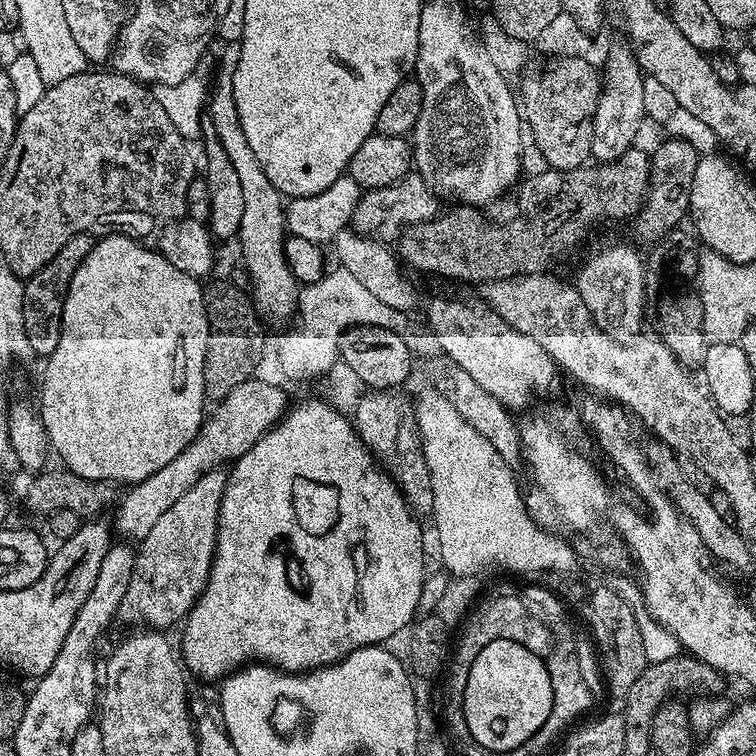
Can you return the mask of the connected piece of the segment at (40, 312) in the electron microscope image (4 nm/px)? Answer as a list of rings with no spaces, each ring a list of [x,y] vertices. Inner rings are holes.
[[[87,232],[70,238],[70,242],[66,242],[66,246],[62,246],[62,250],[58,250],[58,254],[54,254],[54,258],[50,258],[50,262],[46,262],[46,266],[42,266],[42,270],[38,270],[33,276],[24,280],[22,322],[24,323],[24,333],[30,342],[30,350],[37,357],[40,355],[40,358],[47,358],[50,354],[54,354],[54,349],[58,346],[62,326],[62,310],[66,302],[68,287],[74,274],[78,274],[78,266],[82,266],[82,262],[86,262],[86,254],[90,254],[93,243],[93,237],[89,236]]]

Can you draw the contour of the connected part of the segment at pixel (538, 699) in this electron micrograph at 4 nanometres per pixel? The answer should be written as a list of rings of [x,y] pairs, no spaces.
[[[495,640],[490,642],[490,646],[482,646],[478,658],[474,658],[474,666],[470,666],[470,678],[466,678],[464,691],[464,713],[471,743],[488,752],[512,752],[523,744],[527,745],[546,718],[550,718],[553,702],[550,674],[538,654],[526,650],[526,646],[513,640]]]

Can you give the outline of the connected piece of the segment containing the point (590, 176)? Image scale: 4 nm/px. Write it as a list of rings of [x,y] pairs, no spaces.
[[[640,146],[629,148],[626,154],[611,162],[602,162],[596,168],[583,166],[568,171],[544,170],[536,180],[536,192],[544,196],[544,204],[528,200],[524,213],[513,218],[509,224],[491,224],[483,220],[476,210],[456,210],[449,216],[437,215],[436,219],[423,224],[415,224],[399,233],[400,252],[398,256],[405,265],[429,272],[432,276],[446,276],[452,280],[462,280],[466,284],[483,286],[496,280],[512,280],[516,276],[539,276],[547,273],[548,268],[559,256],[564,256],[599,220],[624,220],[634,218],[648,199],[648,183],[652,162],[649,153]]]

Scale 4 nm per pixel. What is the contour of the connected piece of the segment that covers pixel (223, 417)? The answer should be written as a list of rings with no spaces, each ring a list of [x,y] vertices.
[[[260,379],[247,380],[230,390],[230,394],[213,407],[214,412],[209,413],[199,434],[177,458],[169,465],[162,466],[156,474],[127,489],[128,494],[116,514],[116,524],[114,522],[115,531],[124,535],[121,537],[136,542],[144,540],[162,514],[166,514],[166,510],[170,510],[202,474],[240,459],[273,425],[284,418],[288,405],[283,390]]]

